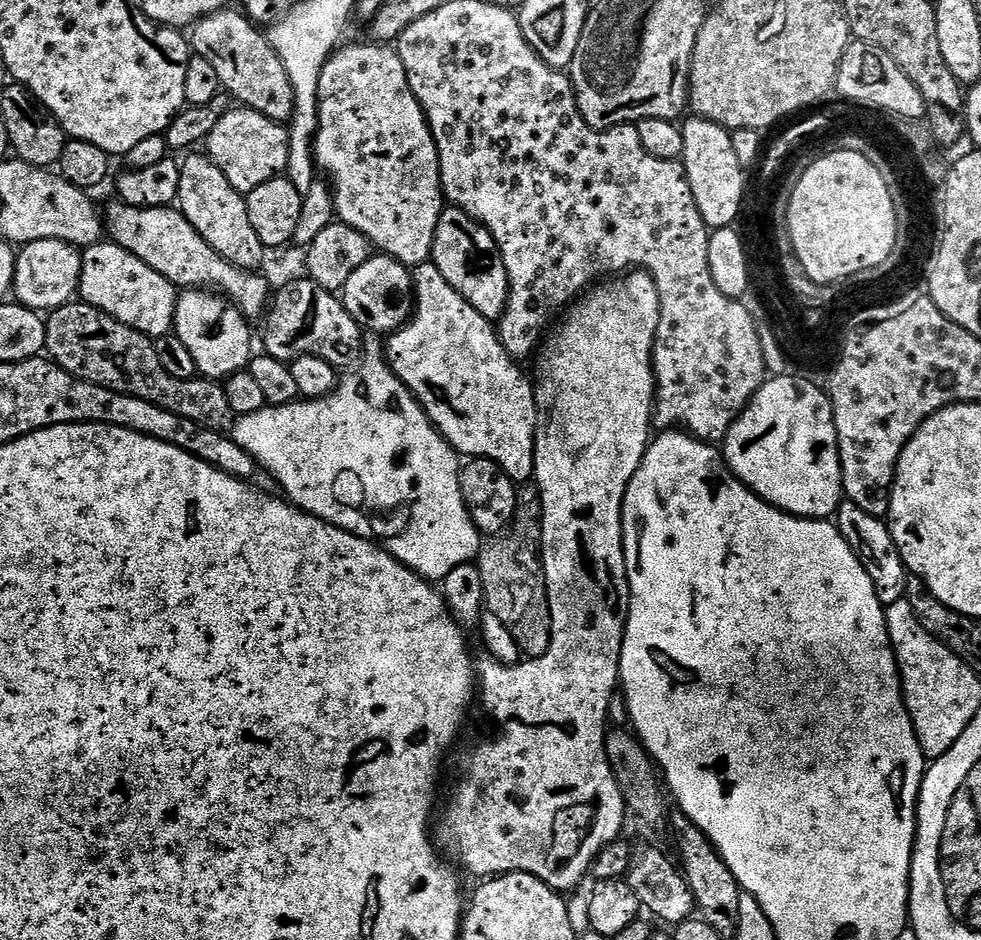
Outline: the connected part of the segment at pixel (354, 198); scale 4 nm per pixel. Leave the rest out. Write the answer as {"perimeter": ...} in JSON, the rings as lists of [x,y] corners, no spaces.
{"perimeter":[[[367,42],[368,44],[348,44],[337,47],[336,51],[328,57],[326,66],[322,70],[322,78],[318,82],[318,120],[320,128],[314,137],[314,164],[326,174],[331,189],[335,195],[335,215],[343,223],[349,224],[354,230],[362,233],[383,255],[392,256],[397,262],[407,266],[423,264],[431,257],[434,246],[434,234],[440,221],[440,214],[446,207],[444,187],[440,184],[440,155],[424,117],[422,106],[410,90],[410,82],[406,70],[402,66],[402,58],[395,47],[384,42]]]}

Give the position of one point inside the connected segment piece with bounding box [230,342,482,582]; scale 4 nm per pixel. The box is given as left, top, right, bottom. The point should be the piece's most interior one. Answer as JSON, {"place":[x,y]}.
{"place":[366,458]}

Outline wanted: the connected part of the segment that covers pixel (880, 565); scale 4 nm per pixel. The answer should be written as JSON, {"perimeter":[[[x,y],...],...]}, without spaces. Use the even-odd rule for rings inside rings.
{"perimeter":[[[844,502],[834,517],[834,523],[839,528],[842,538],[846,538],[846,542],[862,562],[866,574],[870,574],[870,578],[876,584],[880,603],[887,606],[906,596],[910,573],[894,542],[891,527],[885,521],[883,524],[874,513],[875,511],[857,504]]]}

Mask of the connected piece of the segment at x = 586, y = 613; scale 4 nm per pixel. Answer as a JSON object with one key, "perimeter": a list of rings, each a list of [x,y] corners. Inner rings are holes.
{"perimeter":[[[632,270],[627,274],[621,275],[619,278],[608,278],[603,282],[597,283],[591,290],[585,291],[567,309],[566,315],[555,325],[554,331],[543,341],[542,347],[539,349],[540,356],[540,373],[534,376],[534,391],[536,394],[536,471],[534,473],[535,487],[540,490],[540,505],[544,513],[540,519],[540,546],[542,549],[542,559],[544,562],[544,577],[546,578],[546,586],[548,587],[548,605],[550,606],[550,614],[552,615],[552,644],[548,647],[548,652],[541,656],[534,656],[525,659],[523,662],[516,664],[501,664],[493,658],[485,658],[478,664],[478,700],[484,703],[484,712],[500,727],[500,733],[493,740],[484,740],[468,757],[464,760],[464,765],[460,768],[460,781],[456,784],[456,789],[452,792],[452,797],[448,800],[448,809],[444,812],[444,824],[448,827],[448,836],[452,839],[452,848],[456,851],[456,856],[460,859],[459,867],[469,872],[472,876],[480,876],[479,878],[495,878],[504,875],[505,872],[528,872],[532,876],[537,876],[542,882],[546,882],[546,886],[550,886],[554,891],[561,894],[568,894],[571,888],[576,888],[591,873],[592,866],[595,864],[598,854],[602,854],[602,850],[615,840],[621,839],[624,828],[624,816],[626,817],[626,805],[624,796],[620,793],[618,782],[612,773],[612,767],[608,761],[608,755],[604,749],[604,738],[608,724],[608,707],[612,704],[612,695],[617,695],[618,681],[620,678],[620,651],[624,645],[624,627],[628,625],[628,605],[630,603],[630,585],[628,583],[628,557],[626,555],[626,537],[624,534],[624,495],[628,492],[630,482],[634,478],[634,474],[640,468],[640,463],[644,461],[644,455],[648,452],[650,437],[654,432],[654,405],[656,403],[656,374],[652,370],[652,348],[656,345],[656,333],[660,331],[660,295],[658,294],[658,286],[654,282],[651,272],[643,270]]]}

